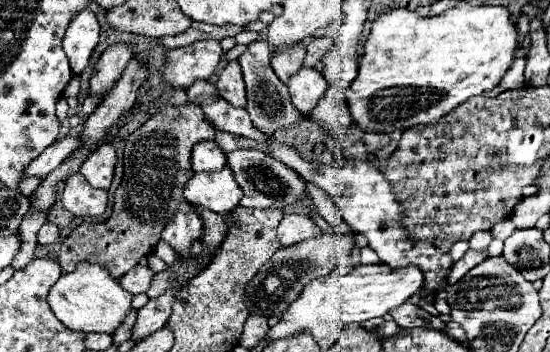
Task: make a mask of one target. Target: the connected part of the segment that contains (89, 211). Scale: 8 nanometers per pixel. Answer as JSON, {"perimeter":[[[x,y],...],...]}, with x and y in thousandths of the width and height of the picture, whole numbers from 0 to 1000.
{"perimeter":[[[144,489],[125,500],[111,545],[111,580],[133,614],[184,614],[195,591],[195,540],[169,534]]]}

